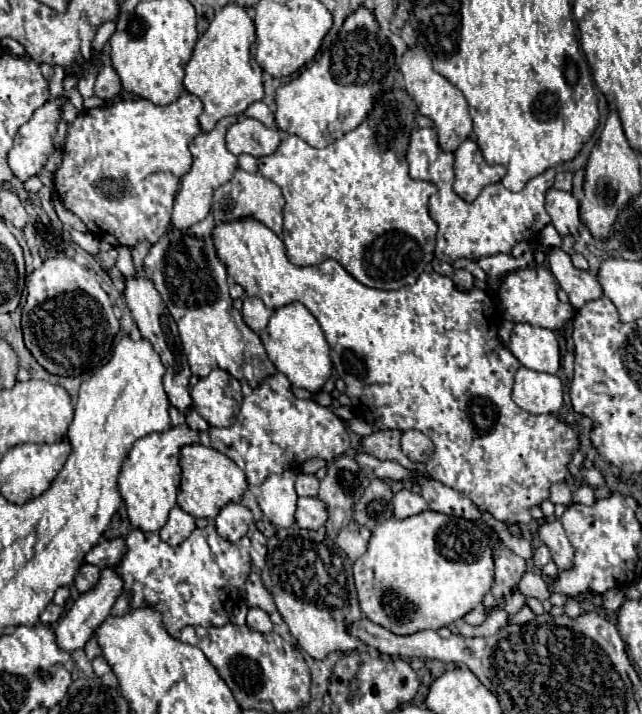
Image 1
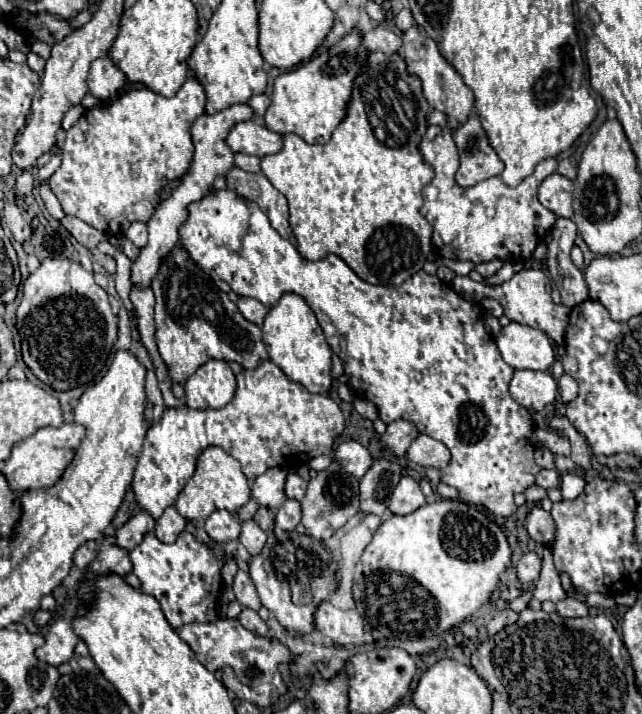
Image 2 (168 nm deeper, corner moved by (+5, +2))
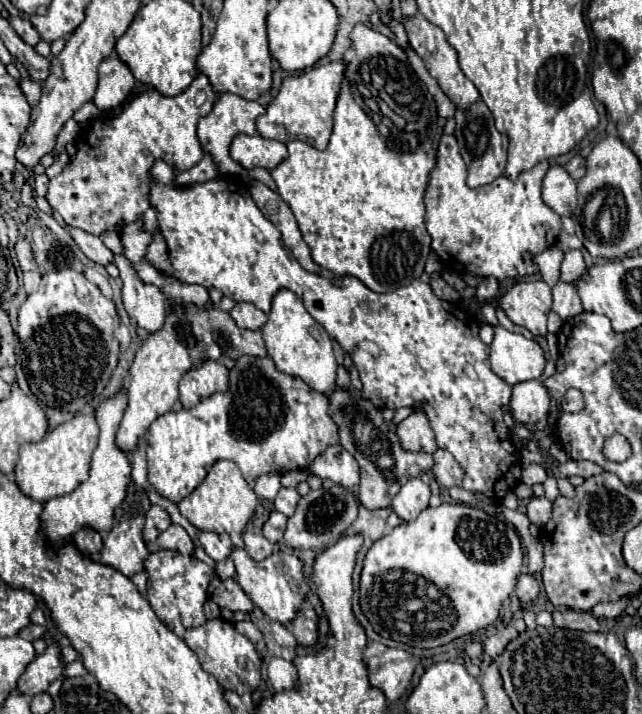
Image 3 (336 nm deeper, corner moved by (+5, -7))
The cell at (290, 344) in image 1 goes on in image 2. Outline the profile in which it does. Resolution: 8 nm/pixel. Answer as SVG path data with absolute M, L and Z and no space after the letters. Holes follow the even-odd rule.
M283 294L281 300L267 312L263 324L263 342L269 358L287 374L289 380L303 384L313 394L327 394L331 388L331 348L323 336L323 330L299 294Z

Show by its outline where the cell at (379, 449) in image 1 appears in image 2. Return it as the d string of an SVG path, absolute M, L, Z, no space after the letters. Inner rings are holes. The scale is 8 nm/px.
M395 420L387 426L387 432L383 436L383 444L401 460L411 446L411 442L419 436L419 430L407 422L407 420Z

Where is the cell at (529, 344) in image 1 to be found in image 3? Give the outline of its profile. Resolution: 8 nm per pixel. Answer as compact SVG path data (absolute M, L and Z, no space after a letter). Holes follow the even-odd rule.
M495 327L495 339L491 343L489 357L491 357L491 369L509 385L529 381L529 379L539 379L543 375L543 367L545 367L543 349L539 347L539 343L535 339L529 339L521 333L513 333L503 327Z

